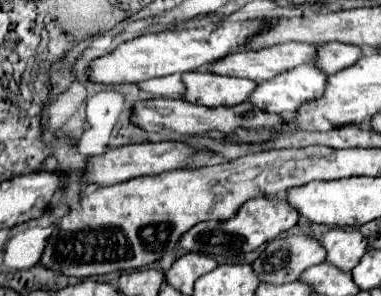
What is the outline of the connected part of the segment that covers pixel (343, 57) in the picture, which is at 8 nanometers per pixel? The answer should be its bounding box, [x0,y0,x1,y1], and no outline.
[313,42,363,74]

